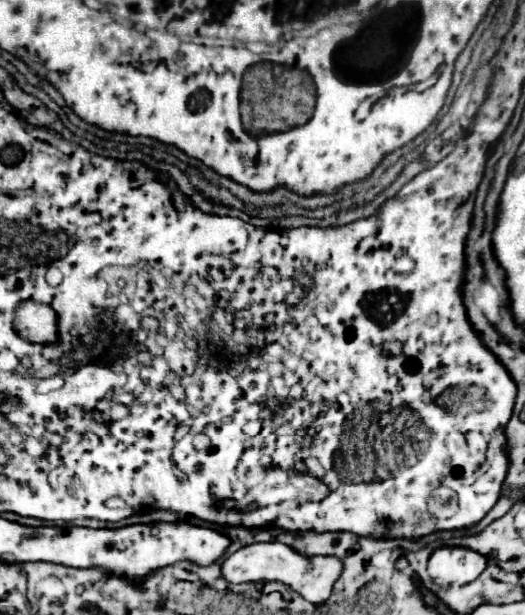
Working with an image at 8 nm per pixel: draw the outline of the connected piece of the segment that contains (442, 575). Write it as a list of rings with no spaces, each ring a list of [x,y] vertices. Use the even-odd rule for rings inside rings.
[[[438,547],[428,559],[428,573],[438,585],[470,583],[488,565],[488,557],[468,547]]]

